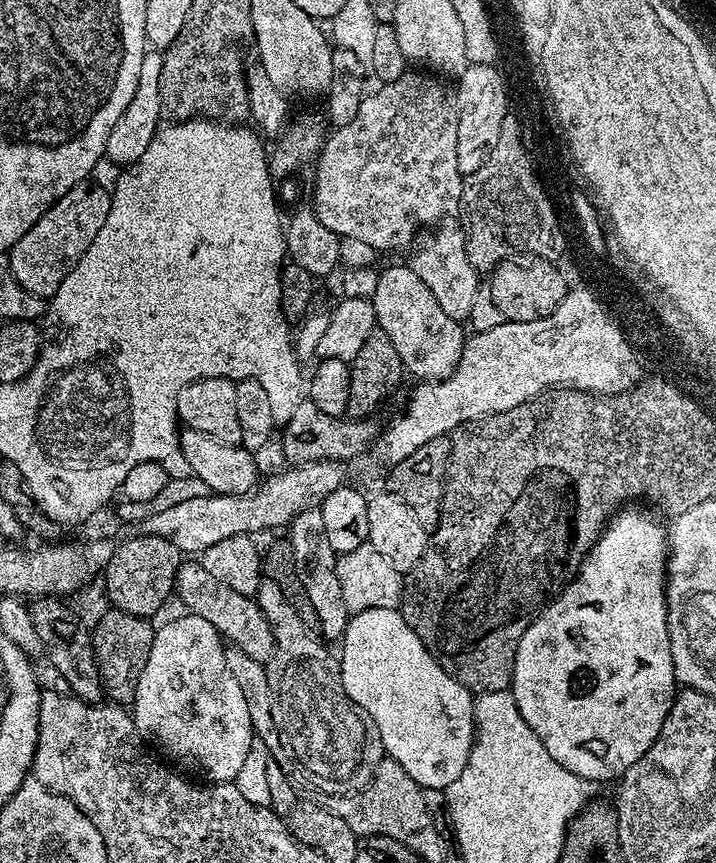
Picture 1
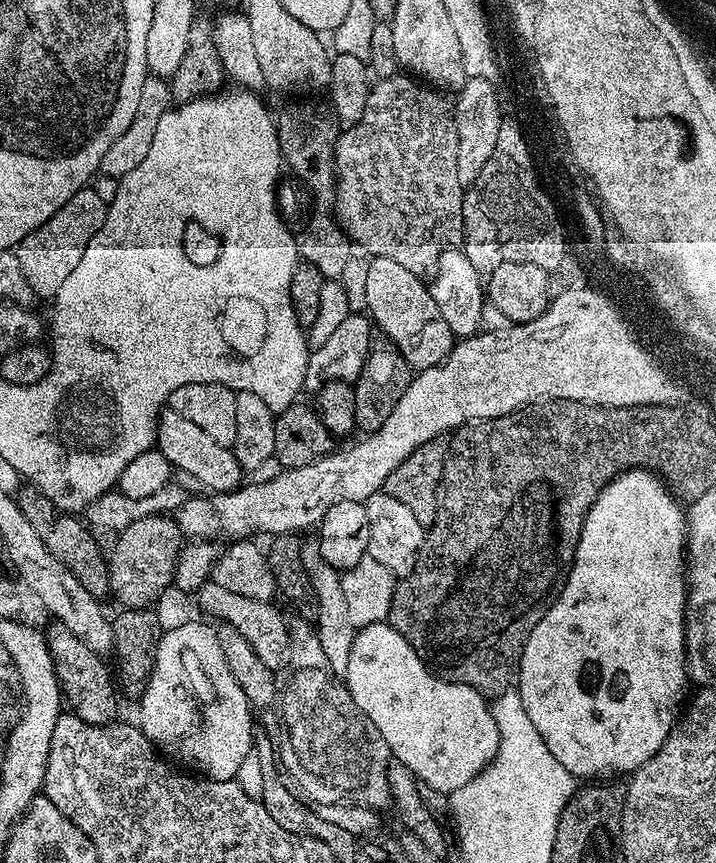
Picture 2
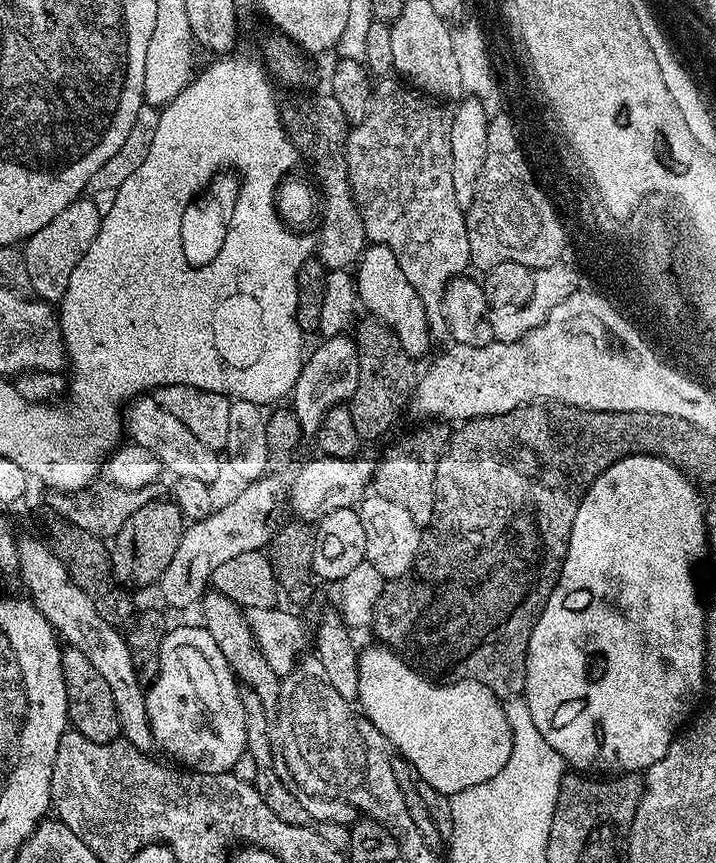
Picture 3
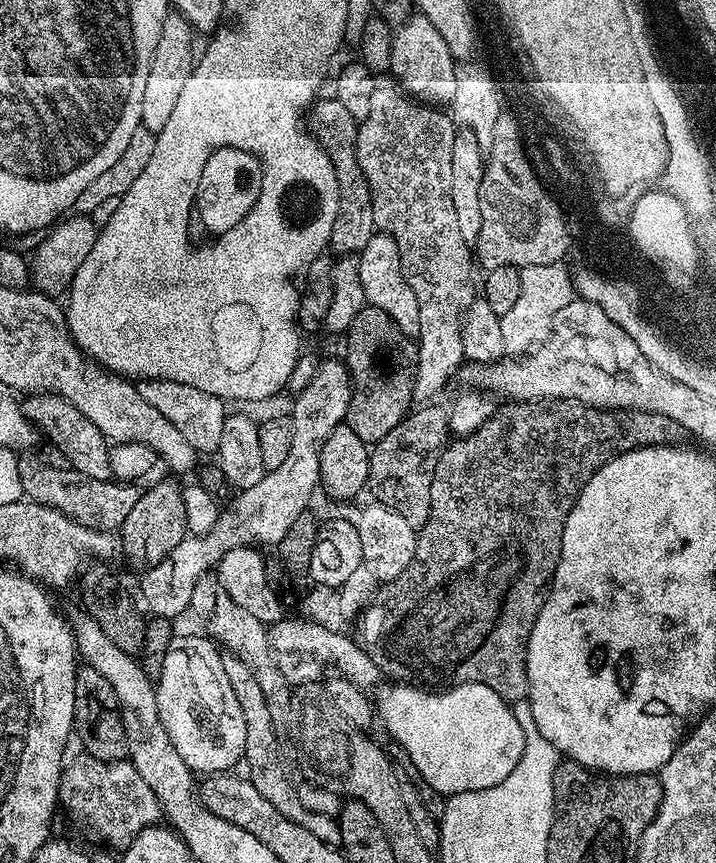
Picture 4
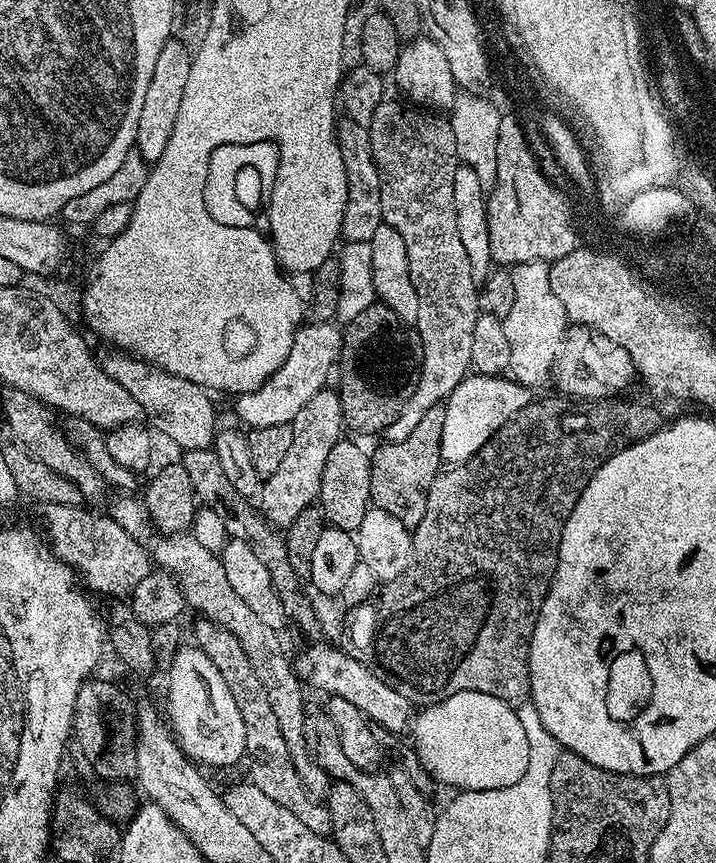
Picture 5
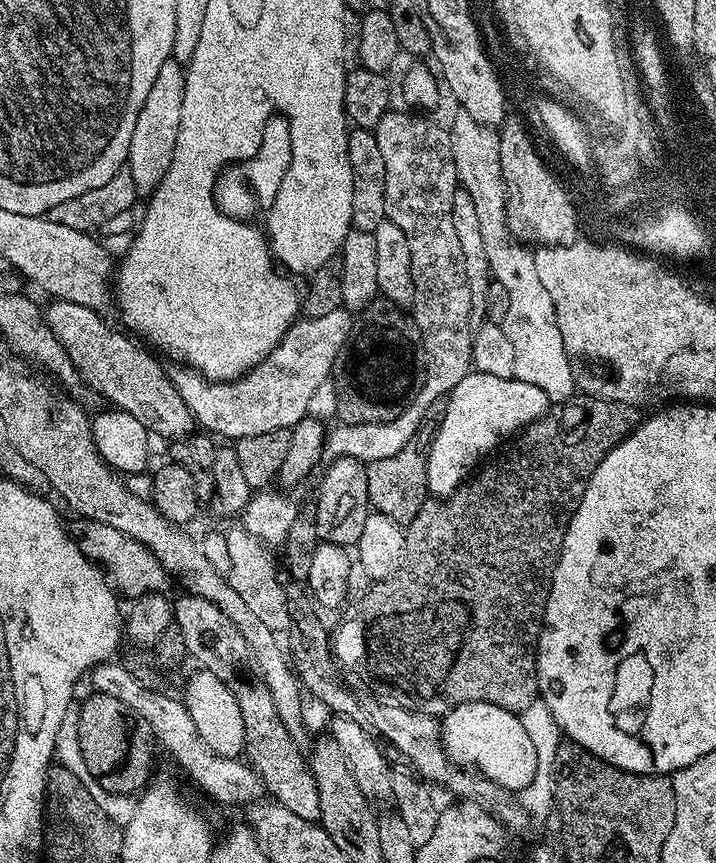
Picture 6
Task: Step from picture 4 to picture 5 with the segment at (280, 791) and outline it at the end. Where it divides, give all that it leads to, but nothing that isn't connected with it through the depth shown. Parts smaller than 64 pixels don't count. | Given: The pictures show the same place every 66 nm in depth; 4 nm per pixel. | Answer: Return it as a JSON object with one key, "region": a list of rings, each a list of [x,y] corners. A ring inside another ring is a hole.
{"region":[[[197,619],[196,629],[191,638],[211,662],[217,666],[226,682],[227,689],[238,705],[238,714],[242,714],[242,726],[246,726],[246,750],[244,760],[248,764],[247,779],[262,794],[269,796],[278,806],[286,806],[298,822],[303,822],[314,834],[331,837],[332,823],[327,803],[321,802],[302,786],[298,772],[294,770],[294,762],[290,762],[290,750],[286,746],[286,738],[270,706],[270,697],[266,694],[266,686],[262,686],[262,678],[254,674],[254,666],[250,666],[250,658],[246,658],[246,650],[242,650],[238,638],[226,626],[218,626],[213,620]]]}

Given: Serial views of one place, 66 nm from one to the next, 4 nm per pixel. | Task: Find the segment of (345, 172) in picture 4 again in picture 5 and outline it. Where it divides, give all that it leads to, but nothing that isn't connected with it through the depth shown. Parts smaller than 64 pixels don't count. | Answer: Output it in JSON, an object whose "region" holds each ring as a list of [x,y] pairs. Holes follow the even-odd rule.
{"region":[[[347,118],[336,121],[338,150],[342,150],[342,162],[346,162],[346,182],[348,183],[348,201],[346,210],[342,210],[341,237],[347,242],[371,242],[378,226],[384,223],[382,218],[382,186],[380,175],[370,150],[370,138],[365,125]]]}

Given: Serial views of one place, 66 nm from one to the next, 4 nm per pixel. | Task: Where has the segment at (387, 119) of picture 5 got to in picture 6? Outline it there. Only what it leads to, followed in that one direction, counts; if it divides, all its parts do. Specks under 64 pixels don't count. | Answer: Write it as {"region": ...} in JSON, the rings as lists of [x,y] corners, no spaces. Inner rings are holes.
{"region":[[[396,110],[388,111],[385,116],[378,122],[376,127],[376,141],[378,142],[378,150],[382,153],[382,166],[386,166],[386,198],[384,199],[384,214],[387,220],[394,222],[394,226],[398,226],[398,230],[402,230],[402,234],[406,234],[406,242],[410,245],[410,266],[412,267],[412,277],[414,278],[414,298],[410,305],[410,315],[416,321],[418,330],[422,334],[422,342],[426,353],[426,363],[424,366],[424,381],[418,390],[418,394],[410,402],[410,406],[406,406],[406,410],[402,414],[398,414],[398,418],[394,418],[390,422],[378,422],[377,424],[341,424],[335,425],[336,429],[327,433],[324,442],[324,456],[335,458],[338,456],[349,456],[361,462],[371,462],[378,458],[390,458],[390,454],[398,454],[398,450],[402,450],[402,446],[406,446],[406,442],[410,442],[415,436],[416,431],[420,429],[420,423],[424,420],[426,410],[430,406],[430,402],[434,402],[434,398],[439,396],[447,397],[448,393],[454,390],[454,386],[458,386],[458,382],[462,382],[462,378],[466,378],[472,368],[472,333],[474,326],[470,322],[470,286],[466,286],[466,269],[462,267],[462,250],[458,247],[458,234],[454,231],[454,214],[452,207],[454,206],[454,194],[458,187],[456,179],[456,167],[454,166],[454,154],[452,153],[452,137],[449,129],[444,128],[440,124],[435,124],[432,120],[427,120],[427,115],[417,114],[412,110],[403,110],[404,112],[396,112]]]}

